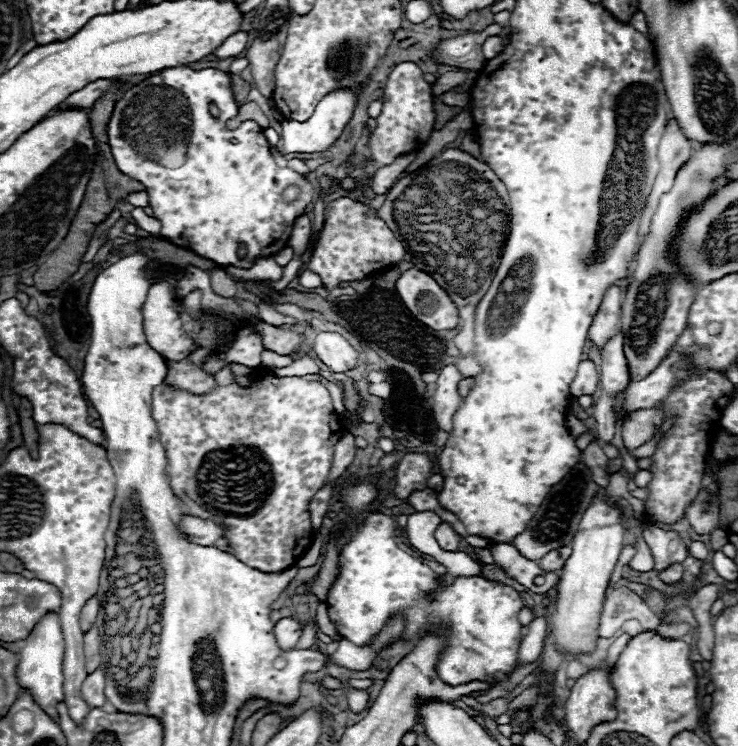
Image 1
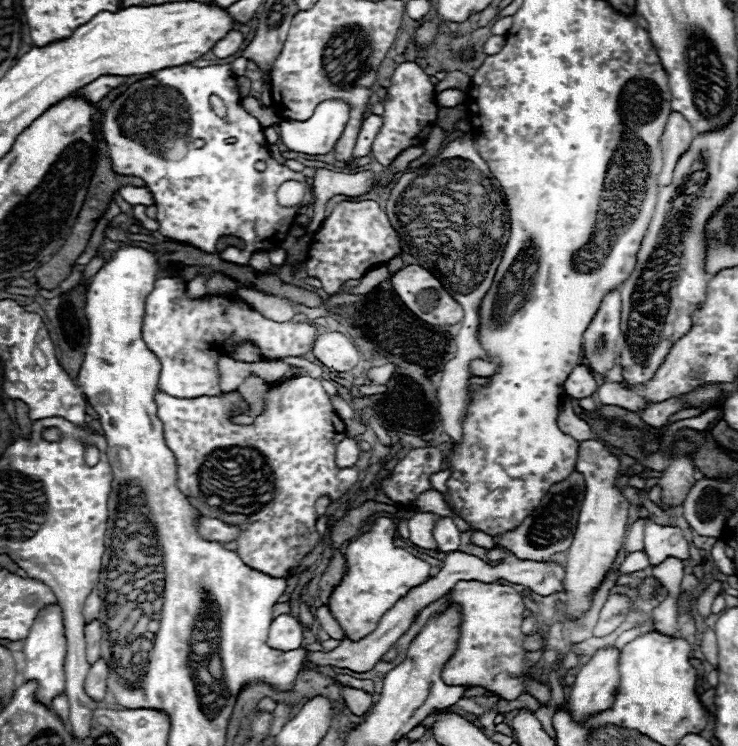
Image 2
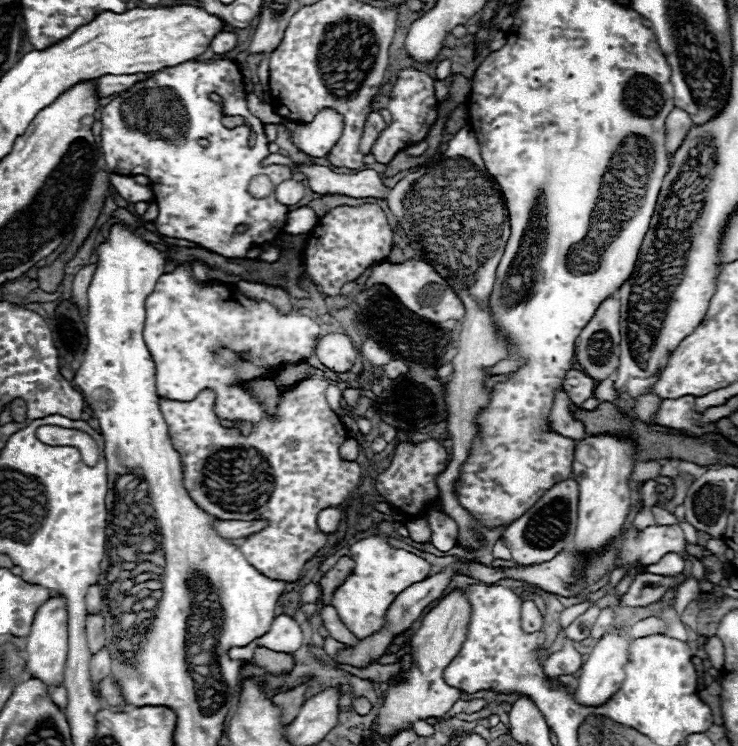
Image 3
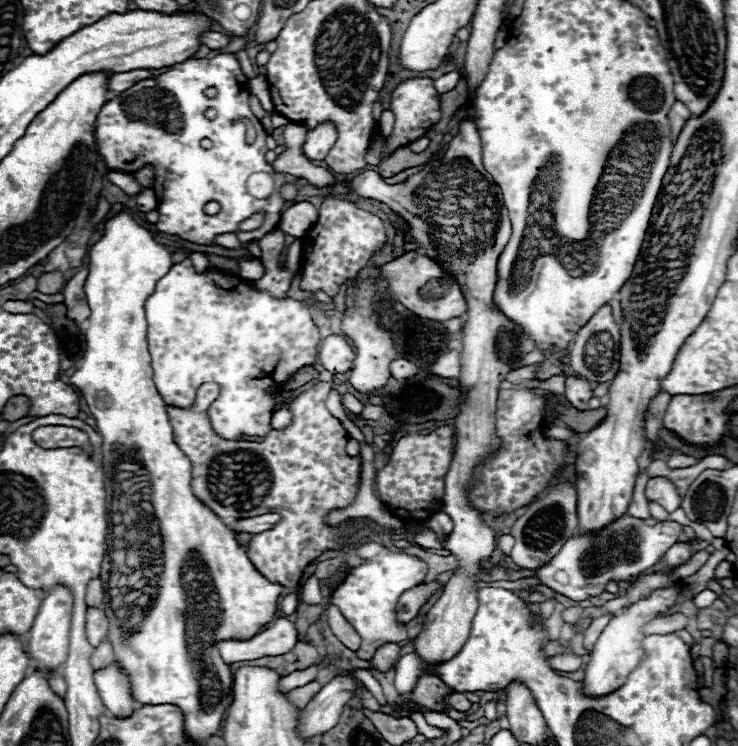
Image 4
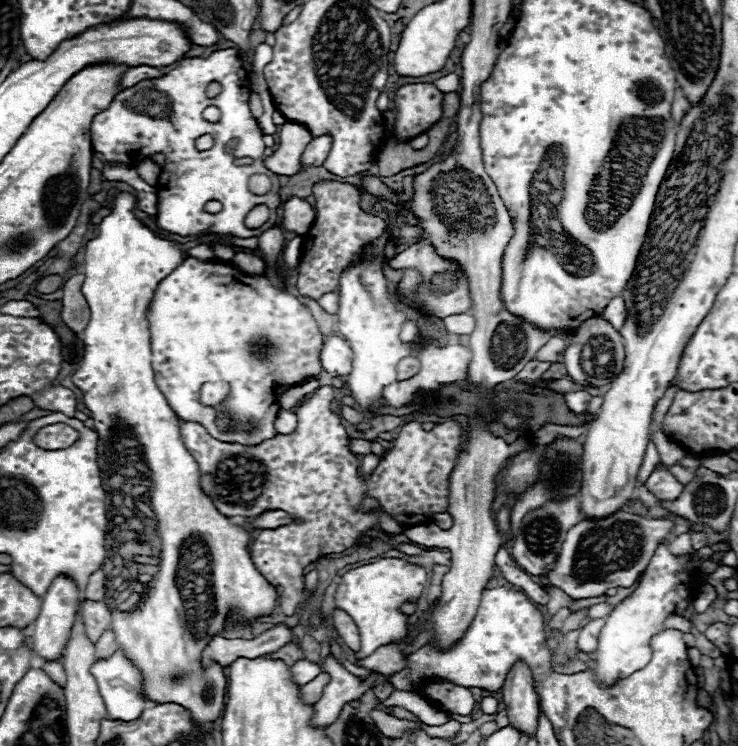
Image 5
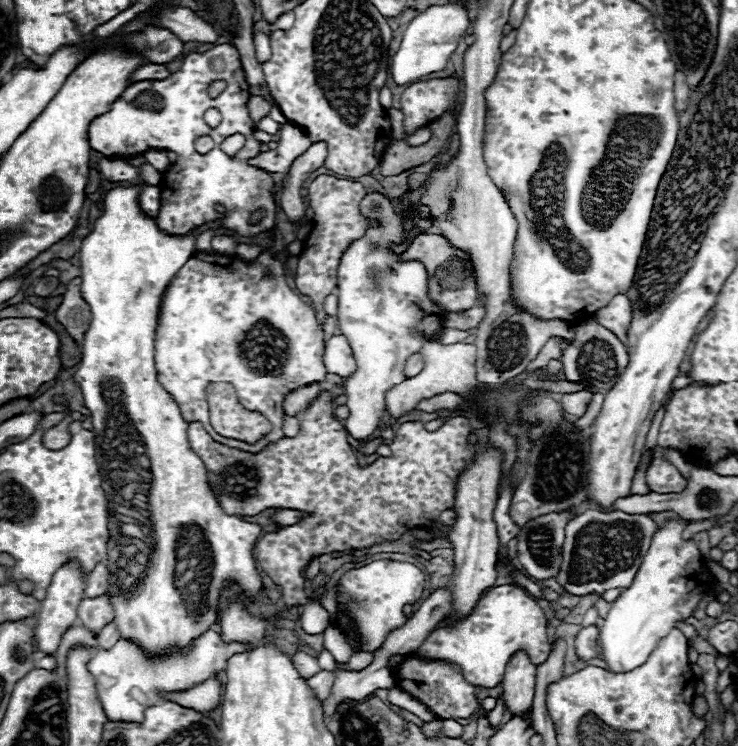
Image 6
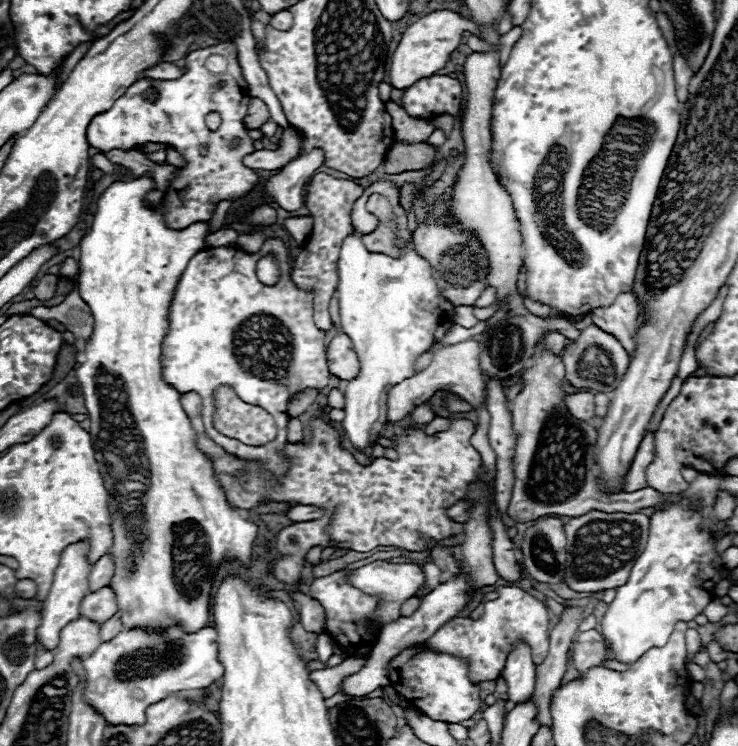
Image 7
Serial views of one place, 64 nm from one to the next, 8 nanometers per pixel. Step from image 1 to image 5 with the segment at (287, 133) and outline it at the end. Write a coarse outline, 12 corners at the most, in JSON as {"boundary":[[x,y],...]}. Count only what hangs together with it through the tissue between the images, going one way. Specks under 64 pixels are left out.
{"boundary":[[330,136],[312,138],[302,154],[302,172],[322,162],[332,146]]}

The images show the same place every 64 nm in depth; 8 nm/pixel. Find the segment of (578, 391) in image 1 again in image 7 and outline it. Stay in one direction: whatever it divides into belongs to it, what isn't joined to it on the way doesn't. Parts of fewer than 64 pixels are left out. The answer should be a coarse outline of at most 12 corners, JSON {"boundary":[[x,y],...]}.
{"boundary":[[594,394],[566,396],[566,408],[574,418],[594,418]]}

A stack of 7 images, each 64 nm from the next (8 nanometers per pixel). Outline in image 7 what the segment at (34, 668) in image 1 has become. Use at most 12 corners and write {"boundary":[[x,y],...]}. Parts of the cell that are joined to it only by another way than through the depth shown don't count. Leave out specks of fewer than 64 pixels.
{"boundary":[[90,540],[66,546],[46,596],[38,642],[58,646],[88,594]]}

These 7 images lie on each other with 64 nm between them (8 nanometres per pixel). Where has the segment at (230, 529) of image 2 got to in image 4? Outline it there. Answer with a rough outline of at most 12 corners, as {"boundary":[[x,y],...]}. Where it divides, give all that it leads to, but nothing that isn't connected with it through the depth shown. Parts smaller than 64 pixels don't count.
{"boundary":[[262,514],[232,522],[236,532],[258,534],[280,522],[278,514]]}

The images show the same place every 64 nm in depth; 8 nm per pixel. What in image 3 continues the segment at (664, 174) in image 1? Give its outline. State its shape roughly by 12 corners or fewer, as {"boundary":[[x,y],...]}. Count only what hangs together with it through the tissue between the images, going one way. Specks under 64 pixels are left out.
{"boundary":[[674,108],[666,118],[666,150],[670,156],[682,144],[690,116]]}

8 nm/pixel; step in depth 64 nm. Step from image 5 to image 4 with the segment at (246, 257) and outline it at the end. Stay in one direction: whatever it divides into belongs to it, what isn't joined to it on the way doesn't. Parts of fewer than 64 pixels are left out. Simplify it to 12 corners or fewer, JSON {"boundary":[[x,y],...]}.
{"boundary":[[240,258],[240,276],[260,280],[264,266],[258,258]]}

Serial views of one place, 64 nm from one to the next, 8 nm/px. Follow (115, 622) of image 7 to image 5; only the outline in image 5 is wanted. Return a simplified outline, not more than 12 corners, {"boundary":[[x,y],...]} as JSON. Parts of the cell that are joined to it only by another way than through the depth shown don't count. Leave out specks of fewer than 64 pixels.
{"boundary":[[108,628],[94,644],[96,658],[106,658],[116,650],[114,632]]}

